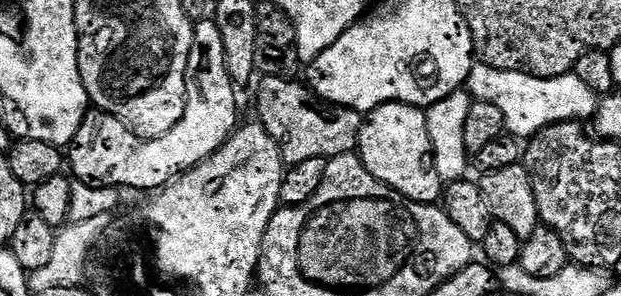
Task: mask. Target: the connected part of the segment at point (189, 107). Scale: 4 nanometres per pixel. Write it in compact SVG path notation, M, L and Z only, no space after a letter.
M214 20L196 21L194 27L187 70L187 103L181 120L165 136L142 139L116 117L103 110L88 109L67 154L70 171L72 168L78 181L93 187L117 186L153 192L210 158L235 133L240 121L239 106L235 103L237 86L231 81L229 68L225 68L221 32L217 32Z

